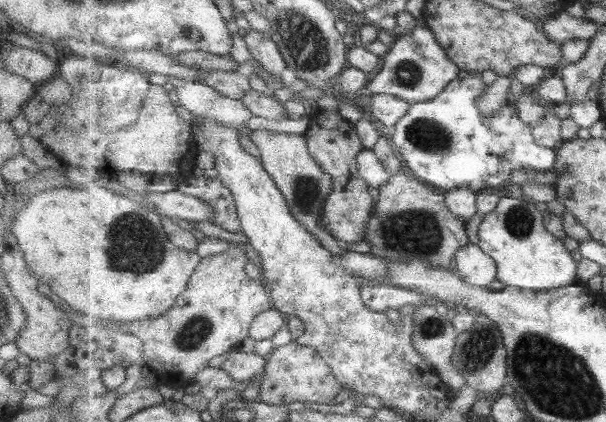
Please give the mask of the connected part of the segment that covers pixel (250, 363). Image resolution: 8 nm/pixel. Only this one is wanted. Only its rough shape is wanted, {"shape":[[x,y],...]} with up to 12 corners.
{"shape":[[239,349],[221,367],[237,382],[252,382],[266,371],[268,357]]}

